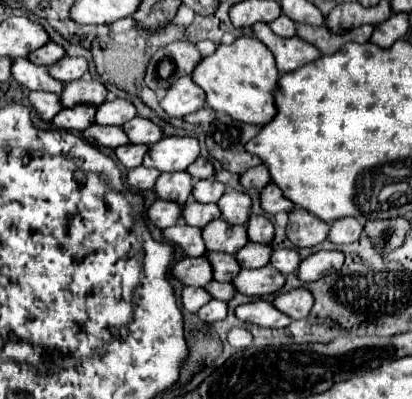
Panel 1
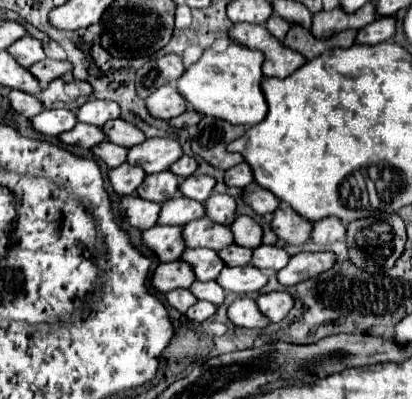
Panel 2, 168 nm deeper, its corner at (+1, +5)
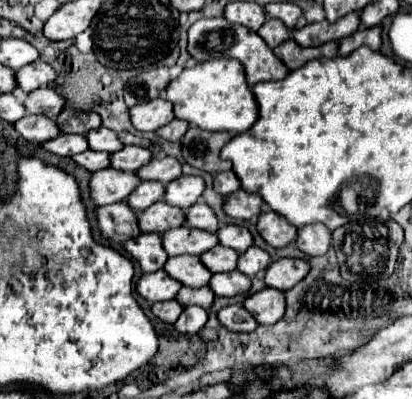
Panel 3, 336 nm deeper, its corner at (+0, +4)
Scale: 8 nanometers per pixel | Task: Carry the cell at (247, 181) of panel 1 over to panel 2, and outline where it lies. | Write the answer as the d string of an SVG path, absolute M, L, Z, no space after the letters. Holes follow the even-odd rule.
M238 163L234 167L230 167L226 173L224 173L224 183L228 187L246 187L252 183L252 171L246 163Z

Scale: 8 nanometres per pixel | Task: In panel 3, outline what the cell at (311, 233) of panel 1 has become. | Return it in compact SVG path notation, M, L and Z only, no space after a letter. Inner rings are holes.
M267 210L259 216L257 230L265 238L265 242L275 248L283 248L283 246L295 242L297 234L299 234L299 230L295 226L291 226L283 216L279 216L273 210Z

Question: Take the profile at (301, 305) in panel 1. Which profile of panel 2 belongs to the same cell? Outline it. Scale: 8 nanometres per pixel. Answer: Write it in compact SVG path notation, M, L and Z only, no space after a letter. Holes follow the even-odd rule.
M272 291L264 293L256 299L258 309L264 317L270 319L270 323L280 323L288 311L294 307L294 299L286 291Z

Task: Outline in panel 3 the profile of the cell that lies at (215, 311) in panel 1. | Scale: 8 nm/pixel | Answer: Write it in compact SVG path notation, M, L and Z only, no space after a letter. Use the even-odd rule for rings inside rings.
M187 306L179 320L175 322L175 328L181 334L197 334L207 322L207 310L201 306Z

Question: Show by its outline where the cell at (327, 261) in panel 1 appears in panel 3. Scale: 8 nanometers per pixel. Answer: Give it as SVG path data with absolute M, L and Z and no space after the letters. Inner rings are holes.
M281 258L273 262L265 272L265 284L275 290L291 290L309 274L311 266L303 258Z

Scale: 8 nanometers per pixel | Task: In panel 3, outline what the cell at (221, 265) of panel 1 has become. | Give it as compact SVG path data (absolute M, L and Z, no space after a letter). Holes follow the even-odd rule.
M173 256L167 260L165 270L173 278L179 278L183 286L189 286L189 288L203 288L209 284L213 276L207 270L207 266L203 266L199 256Z

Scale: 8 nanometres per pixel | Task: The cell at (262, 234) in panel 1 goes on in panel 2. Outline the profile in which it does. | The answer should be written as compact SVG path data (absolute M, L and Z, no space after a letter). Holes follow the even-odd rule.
M238 215L234 219L234 223L230 225L230 231L234 235L234 243L248 247L248 249L256 249L262 243L262 229L260 225L248 217L248 215Z

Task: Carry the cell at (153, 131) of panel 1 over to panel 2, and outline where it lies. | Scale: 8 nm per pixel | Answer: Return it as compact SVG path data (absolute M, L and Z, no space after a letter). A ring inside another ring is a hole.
M122 119L108 121L106 125L102 125L102 131L106 133L106 139L110 139L116 145L128 147L128 149L134 147L134 145L138 145L138 143L142 143L146 139L144 133L138 127L134 127L128 121L122 121Z

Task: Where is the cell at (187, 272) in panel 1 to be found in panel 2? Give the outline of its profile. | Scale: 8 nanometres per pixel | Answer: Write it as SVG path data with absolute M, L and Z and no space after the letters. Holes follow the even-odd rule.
M172 261L172 263L160 263L154 269L154 273L150 277L150 285L158 293L168 293L172 289L188 289L194 283L194 279L196 277L188 263Z

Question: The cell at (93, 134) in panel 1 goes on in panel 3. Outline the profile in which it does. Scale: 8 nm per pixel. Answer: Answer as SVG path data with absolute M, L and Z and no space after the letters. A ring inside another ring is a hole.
M61 134L61 138L43 142L43 148L57 156L75 156L79 152L85 152L89 148L89 142L83 134Z

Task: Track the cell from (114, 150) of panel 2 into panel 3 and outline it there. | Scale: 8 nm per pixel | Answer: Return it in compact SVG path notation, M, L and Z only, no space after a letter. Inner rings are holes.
M85 150L81 154L75 154L73 160L87 168L89 172L97 172L97 170L103 170L103 168L109 168L111 166L111 154L109 152L95 152L95 150Z

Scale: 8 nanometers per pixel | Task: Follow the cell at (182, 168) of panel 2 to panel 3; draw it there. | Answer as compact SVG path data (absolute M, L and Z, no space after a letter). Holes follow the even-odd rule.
M165 156L165 158L153 158L153 162L149 162L147 166L143 166L143 170L137 170L137 176L141 180L159 180L163 184L169 184L171 180L179 178L181 172L181 162L177 158Z

